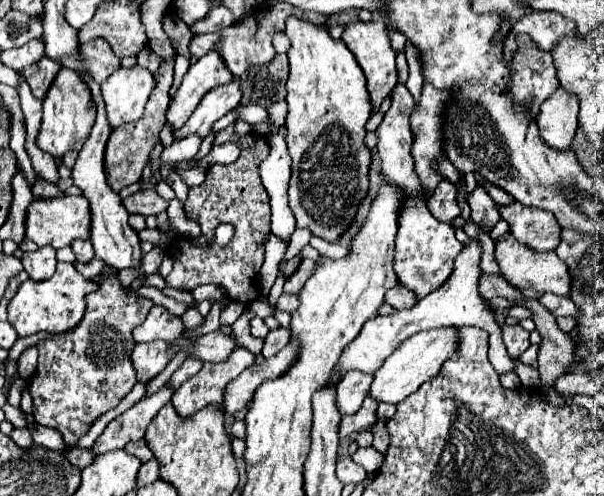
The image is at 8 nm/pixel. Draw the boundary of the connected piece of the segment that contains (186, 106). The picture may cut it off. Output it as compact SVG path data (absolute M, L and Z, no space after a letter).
M212 49L202 59L198 59L194 65L190 65L180 89L176 91L176 95L170 103L168 113L166 113L168 123L174 129L182 127L210 89L214 89L218 85L226 85L230 81L234 81L234 75L226 67L220 51Z

